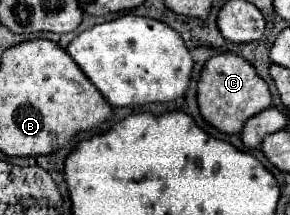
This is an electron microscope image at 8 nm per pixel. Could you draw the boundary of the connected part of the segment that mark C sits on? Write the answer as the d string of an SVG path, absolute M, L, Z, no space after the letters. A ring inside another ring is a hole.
M216 55L216 59L210 59L200 73L198 107L202 117L218 131L242 133L242 127L250 117L272 107L272 93L250 61L240 55Z

